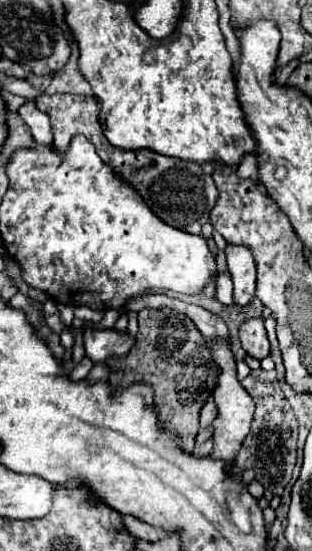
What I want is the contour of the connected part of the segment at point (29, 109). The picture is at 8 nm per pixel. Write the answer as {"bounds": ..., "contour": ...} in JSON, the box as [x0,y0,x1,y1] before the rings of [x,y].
{"bounds":[18,100,52,146],"contour":[[[32,100],[26,102],[26,104],[18,110],[18,114],[20,114],[22,120],[30,126],[36,144],[42,144],[42,146],[50,146],[50,144],[52,144],[52,128],[50,128],[48,116],[46,116],[44,112],[40,112]]]}

